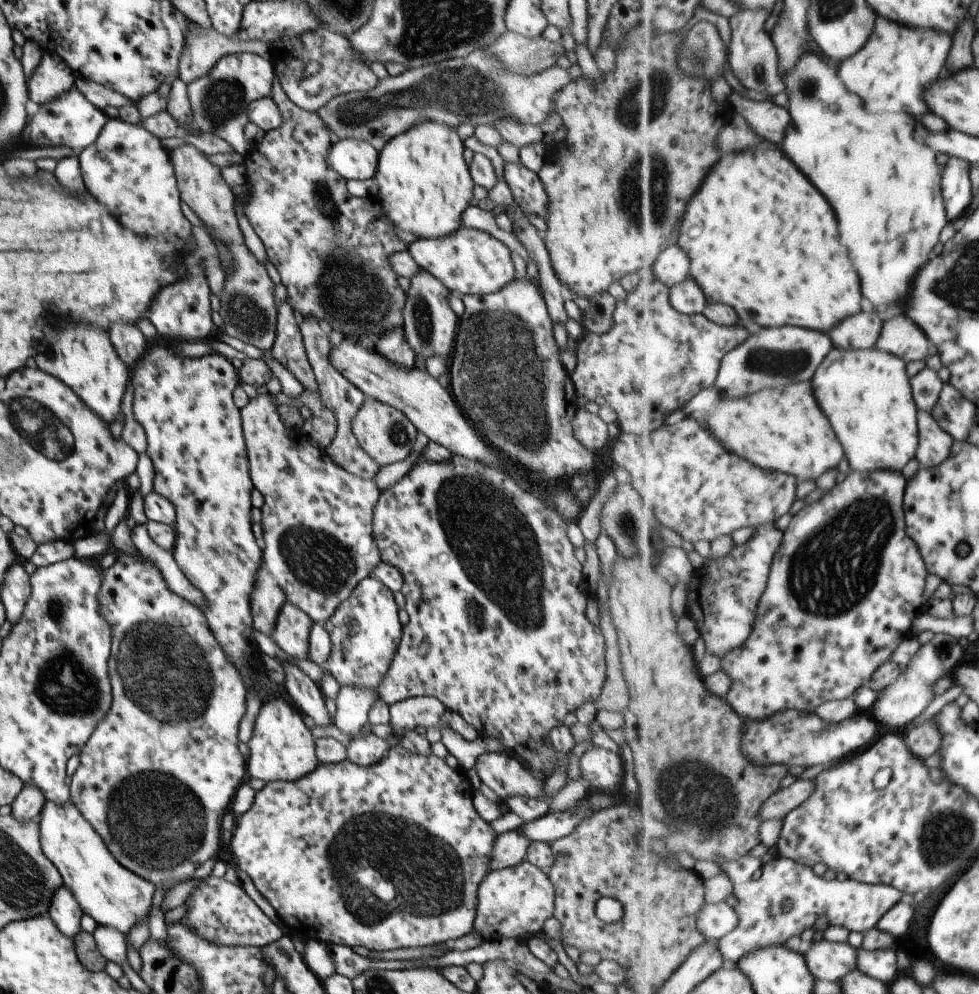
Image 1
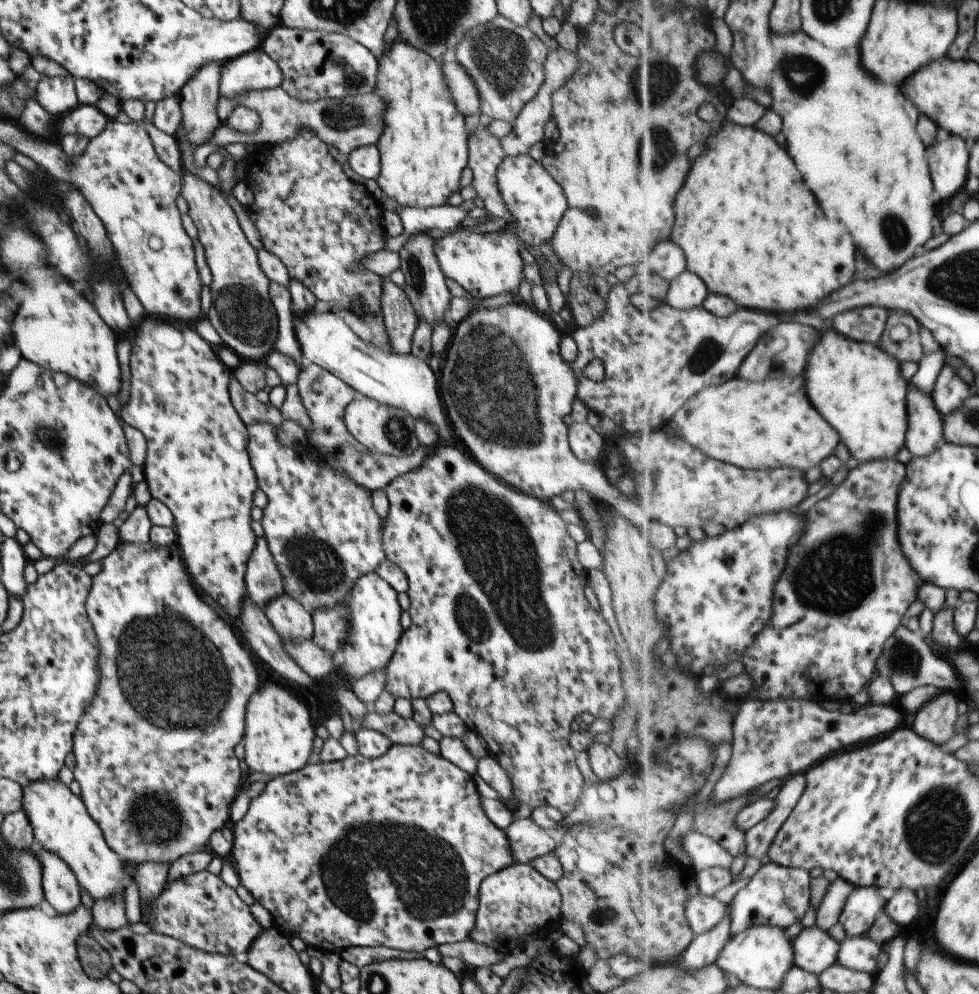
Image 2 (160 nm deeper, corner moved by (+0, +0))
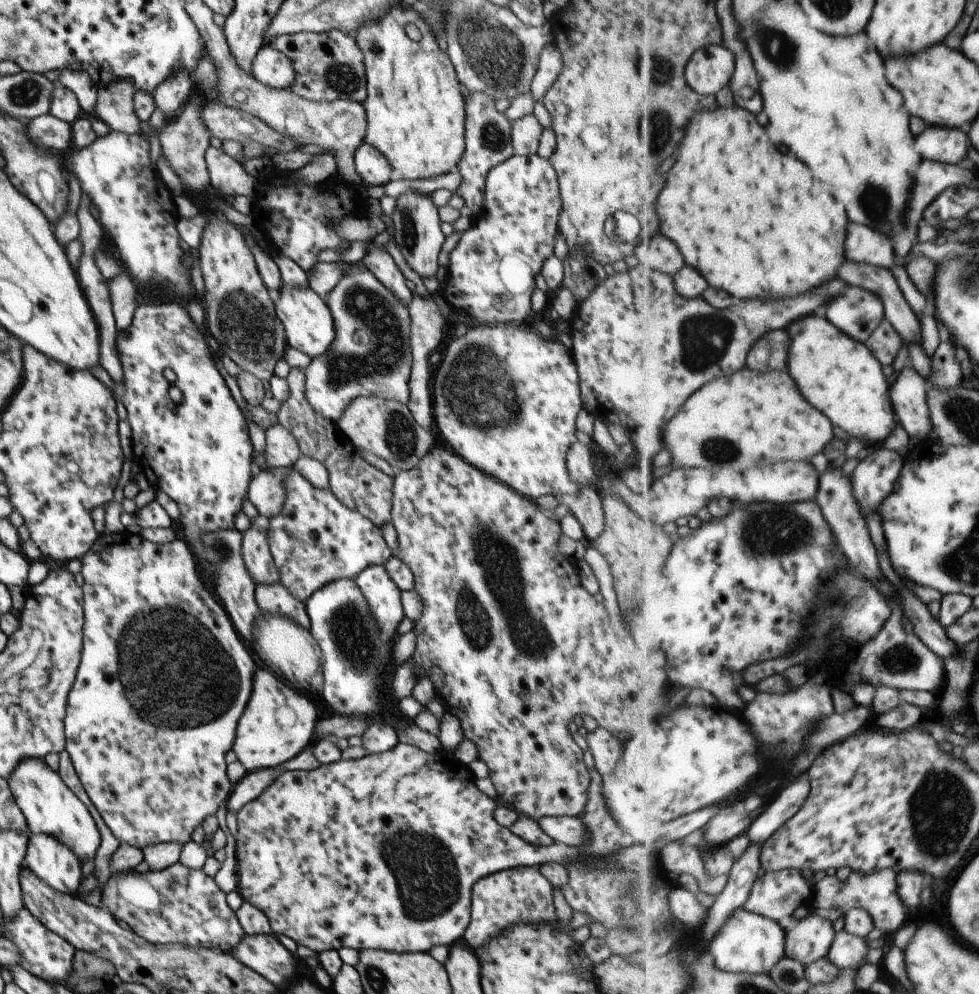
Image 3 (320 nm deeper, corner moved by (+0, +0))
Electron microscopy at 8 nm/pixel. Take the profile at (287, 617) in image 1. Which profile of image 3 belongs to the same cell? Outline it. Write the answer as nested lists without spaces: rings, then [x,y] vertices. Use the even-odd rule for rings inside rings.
[[[279,581],[254,585],[253,598],[261,613],[283,615],[308,630],[309,621],[304,604]]]

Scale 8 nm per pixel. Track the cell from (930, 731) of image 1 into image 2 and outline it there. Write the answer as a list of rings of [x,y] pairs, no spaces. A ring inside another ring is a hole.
[[[942,691],[930,700],[911,722],[913,728],[924,737],[944,746],[955,736],[955,726],[959,718],[959,698],[953,691]]]

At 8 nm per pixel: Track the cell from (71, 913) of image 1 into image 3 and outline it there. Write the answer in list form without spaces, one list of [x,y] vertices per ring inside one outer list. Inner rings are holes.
[[[29,834],[24,860],[27,868],[45,884],[63,894],[76,894],[80,862],[68,846],[48,834]]]

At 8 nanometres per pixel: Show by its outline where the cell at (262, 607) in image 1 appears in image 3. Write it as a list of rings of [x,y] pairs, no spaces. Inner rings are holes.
[[[258,514],[250,518],[249,526],[242,532],[241,556],[255,585],[278,581],[268,545],[268,524],[268,519]]]

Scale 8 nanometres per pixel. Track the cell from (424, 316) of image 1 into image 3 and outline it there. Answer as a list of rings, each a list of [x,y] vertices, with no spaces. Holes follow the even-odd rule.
[[[405,192],[396,197],[395,208],[390,214],[393,224],[393,233],[395,244],[399,252],[405,258],[405,262],[419,276],[432,276],[436,274],[437,254],[441,250],[444,236],[439,229],[439,218],[437,217],[437,207],[431,201],[430,194],[418,194],[417,192]]]

